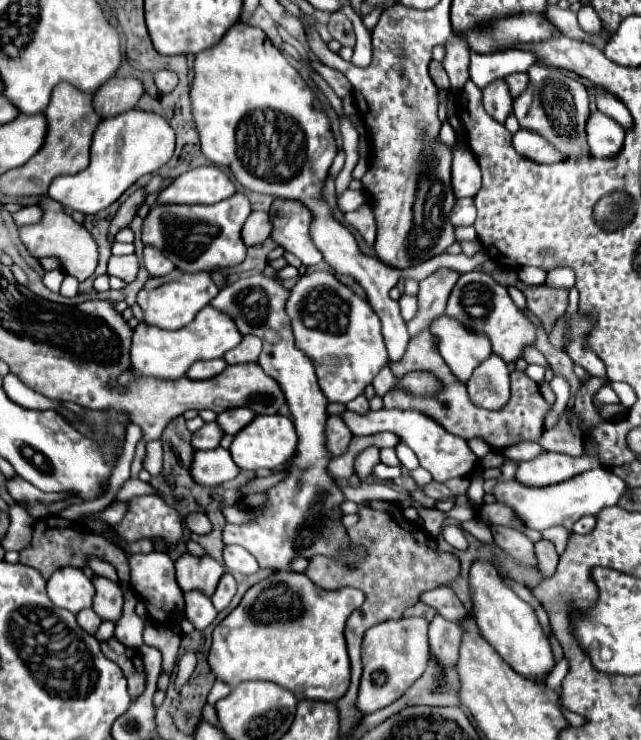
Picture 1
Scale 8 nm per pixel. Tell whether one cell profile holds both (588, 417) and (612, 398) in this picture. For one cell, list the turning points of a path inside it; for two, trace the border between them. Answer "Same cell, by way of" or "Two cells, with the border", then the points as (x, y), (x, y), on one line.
Two cells, with the border (599, 408), (593, 404), (592, 399), (595, 395), (595, 392), (597, 392), (597, 390), (601, 388), (601, 386), (604, 386), (604, 383), (606, 381)

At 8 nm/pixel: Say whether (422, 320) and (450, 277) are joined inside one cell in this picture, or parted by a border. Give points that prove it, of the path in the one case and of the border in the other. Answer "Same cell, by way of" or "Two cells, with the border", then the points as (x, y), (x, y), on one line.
Same cell, by way of (437, 305)

